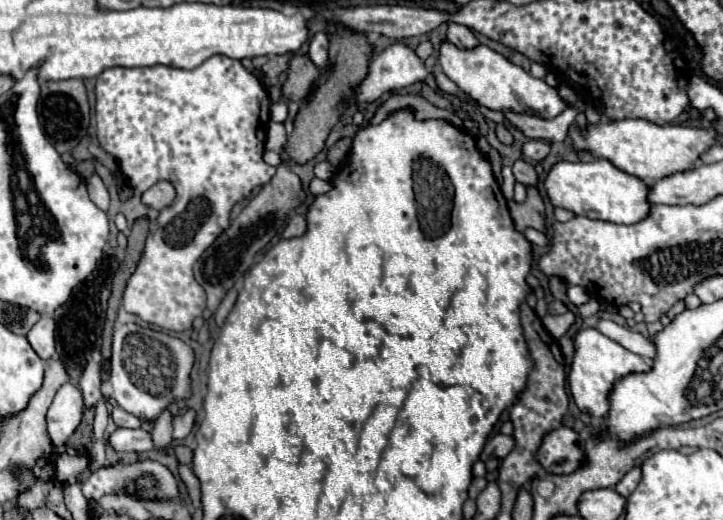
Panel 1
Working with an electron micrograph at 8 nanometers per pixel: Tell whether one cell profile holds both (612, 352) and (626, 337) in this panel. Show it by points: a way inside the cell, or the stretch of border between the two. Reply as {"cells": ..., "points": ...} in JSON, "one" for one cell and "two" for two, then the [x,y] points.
{"cells":"two","points":[[596,327],[601,334],[611,338],[611,340],[615,340],[623,348],[627,348],[627,350],[651,360]]}

